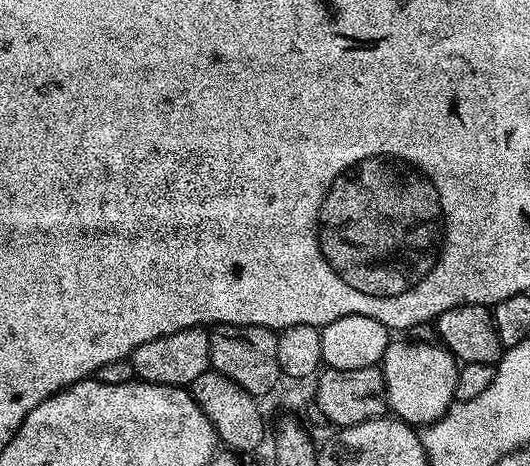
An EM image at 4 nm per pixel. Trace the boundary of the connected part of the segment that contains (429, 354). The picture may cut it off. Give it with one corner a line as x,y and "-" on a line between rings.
392,339
381,361
388,409
404,424
426,426
444,416
447,408
454,404
455,387
459,364
455,355
447,351
442,343
414,344
411,340

